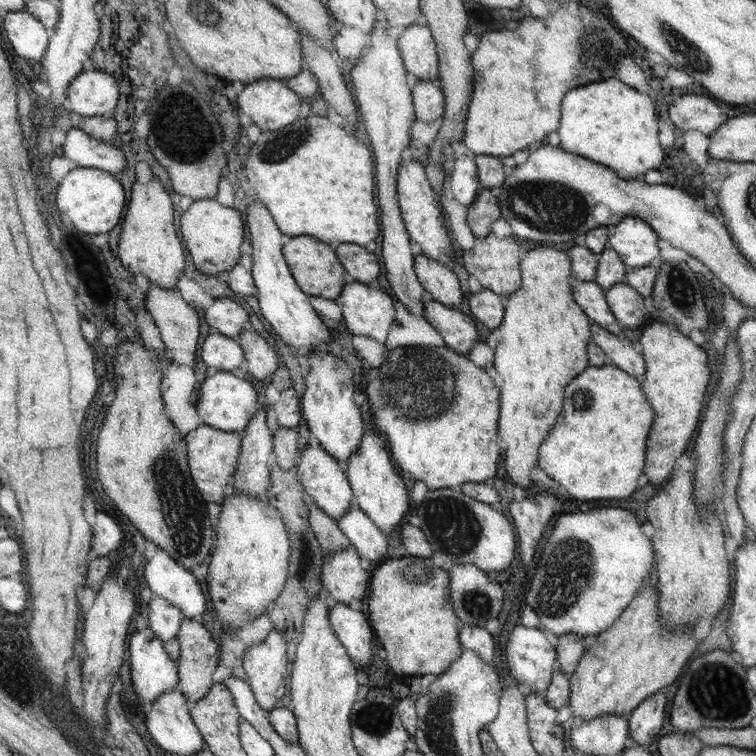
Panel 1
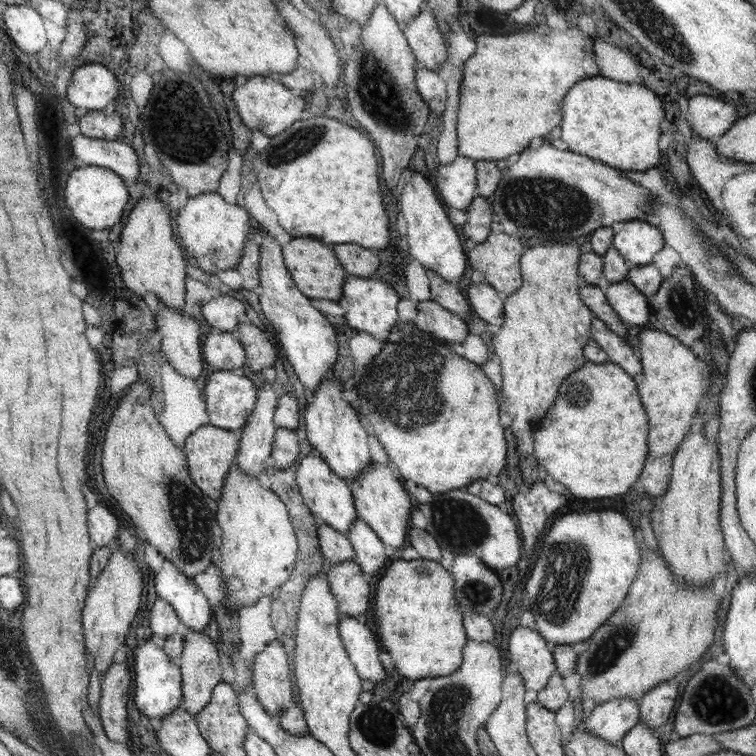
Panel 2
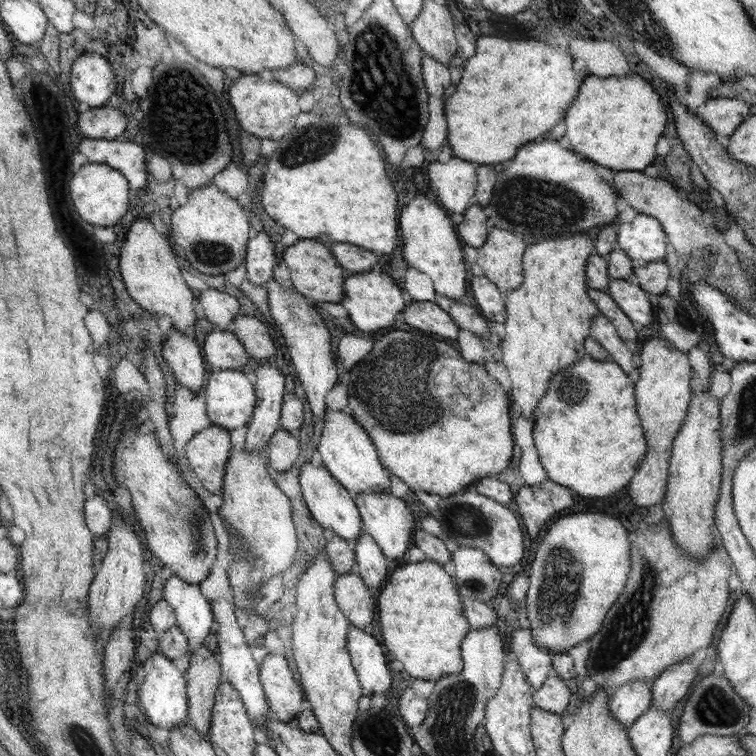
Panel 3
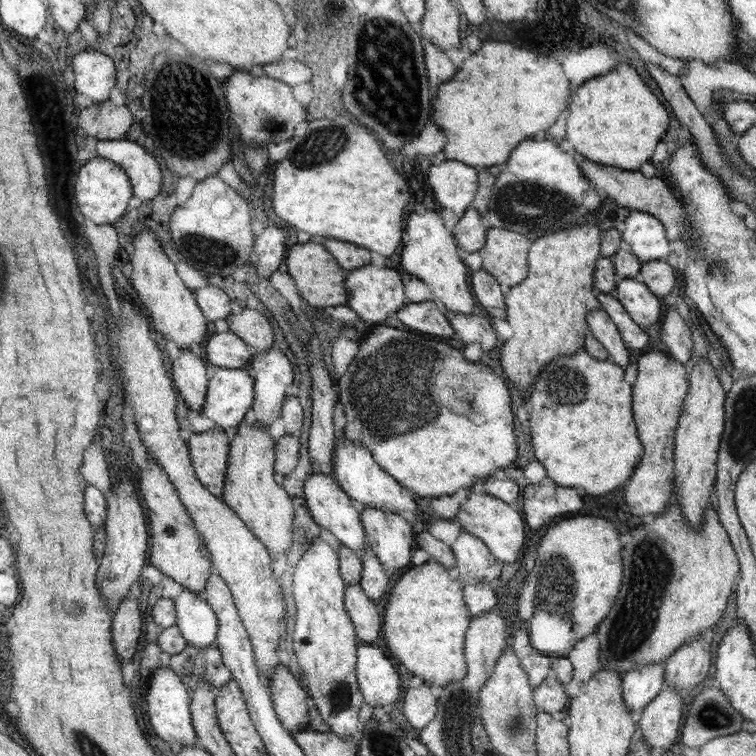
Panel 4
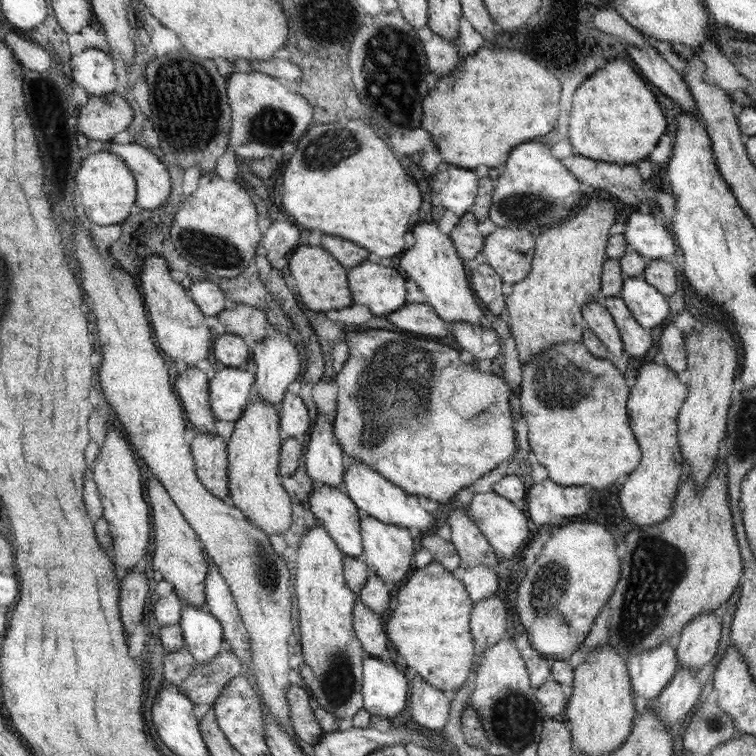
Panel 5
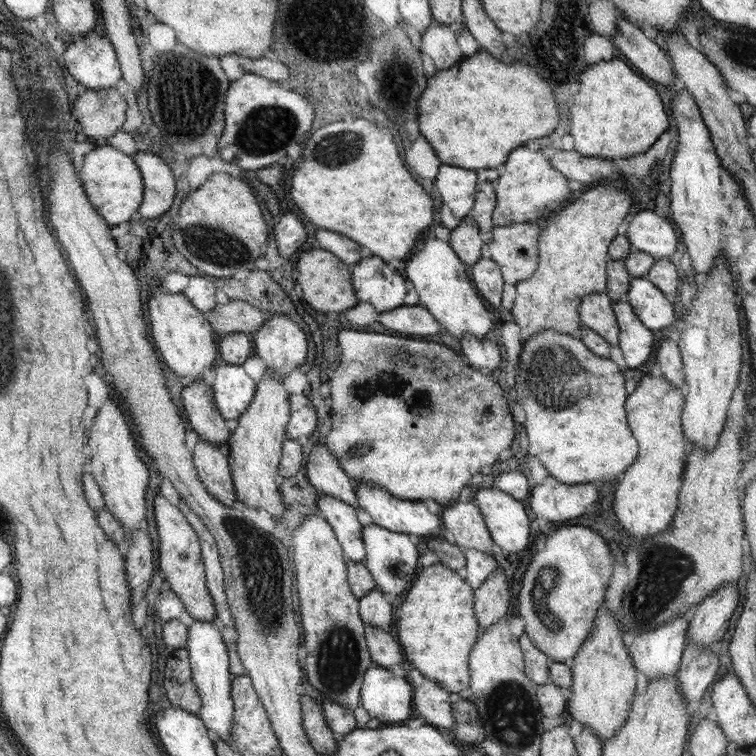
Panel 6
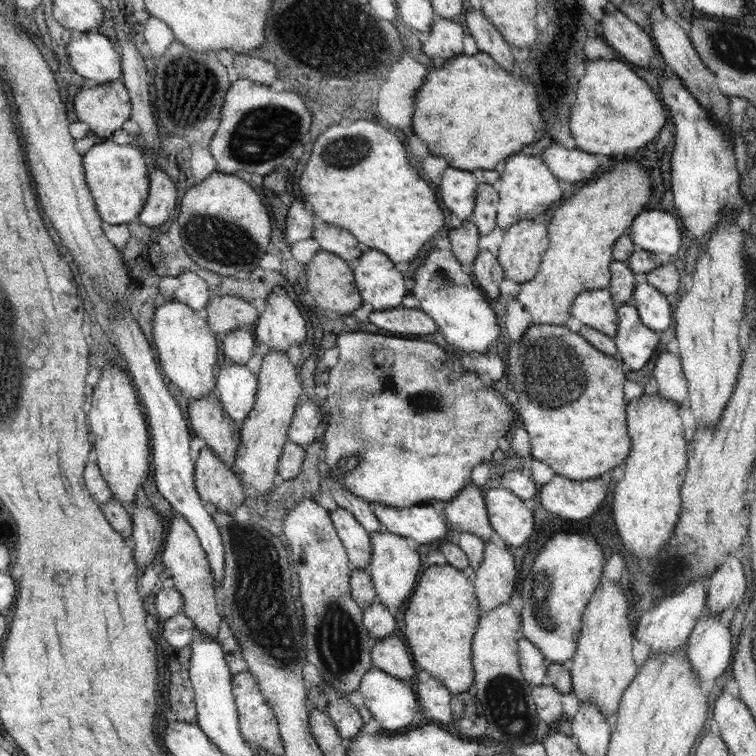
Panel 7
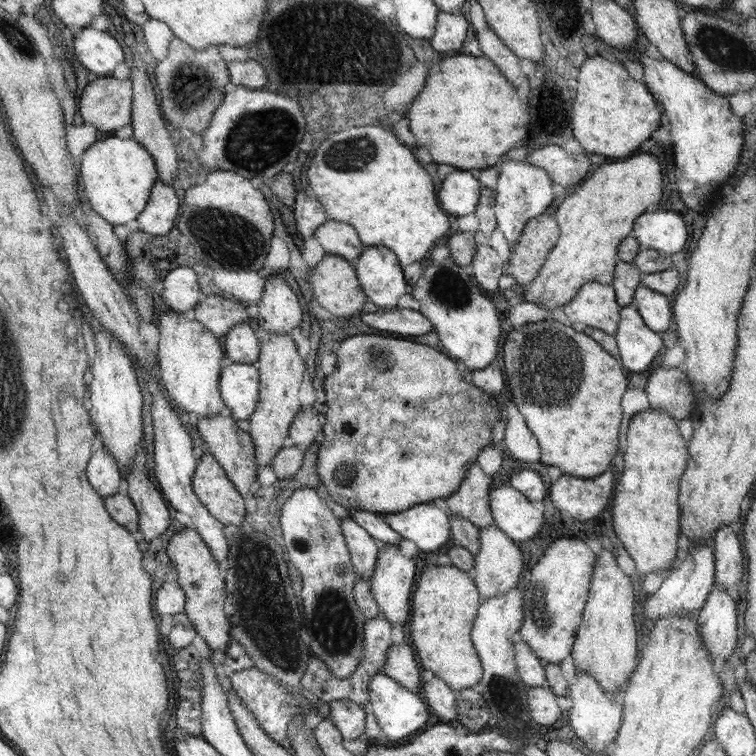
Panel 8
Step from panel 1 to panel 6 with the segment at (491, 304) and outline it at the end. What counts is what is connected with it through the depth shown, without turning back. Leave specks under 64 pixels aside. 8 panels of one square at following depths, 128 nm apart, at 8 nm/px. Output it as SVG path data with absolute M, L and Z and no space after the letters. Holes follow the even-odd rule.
M483 258L478 264L473 264L470 267L470 276L473 276L474 284L477 284L478 292L481 292L482 297L490 301L494 308L498 308L502 296L502 280L500 274L501 267L494 260Z

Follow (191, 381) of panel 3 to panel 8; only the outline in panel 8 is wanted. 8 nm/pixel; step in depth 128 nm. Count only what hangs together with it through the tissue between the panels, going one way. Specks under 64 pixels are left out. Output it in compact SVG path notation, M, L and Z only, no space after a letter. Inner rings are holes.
M218 414L207 417L199 417L196 422L197 430L204 443L208 444L210 454L222 465L242 496L250 494L248 486L256 480L256 452L252 450L250 433L240 430L236 426L236 419L230 414Z

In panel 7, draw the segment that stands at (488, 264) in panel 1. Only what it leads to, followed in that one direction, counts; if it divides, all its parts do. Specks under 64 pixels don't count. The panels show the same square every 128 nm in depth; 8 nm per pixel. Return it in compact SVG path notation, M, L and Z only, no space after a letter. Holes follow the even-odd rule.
M544 219L521 220L503 229L501 234L497 260L505 268L506 278L520 285L532 280L551 243L548 222Z

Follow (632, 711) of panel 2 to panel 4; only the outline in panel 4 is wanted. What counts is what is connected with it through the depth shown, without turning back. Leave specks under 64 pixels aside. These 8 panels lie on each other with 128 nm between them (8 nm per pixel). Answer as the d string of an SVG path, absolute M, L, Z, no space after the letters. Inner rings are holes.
M662 663L635 667L623 673L625 704L633 710L644 710L665 688L665 667Z

